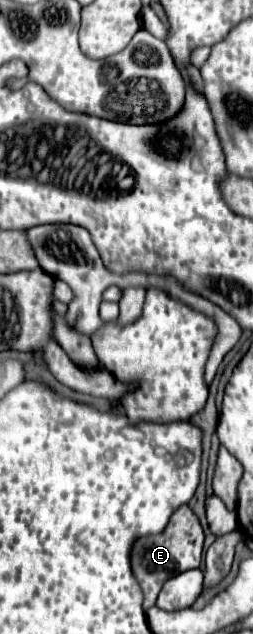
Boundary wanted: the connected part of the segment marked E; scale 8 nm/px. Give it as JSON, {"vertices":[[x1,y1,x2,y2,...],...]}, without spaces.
{"vertices":[[187,505,179,507,175,515,171,515,169,525,163,533,141,537,135,543,131,553,131,567,145,593,145,603,143,603,145,609,155,605,155,599,169,577,183,573,187,569,197,569,201,565,201,549,203,549,203,529,197,515]]}

